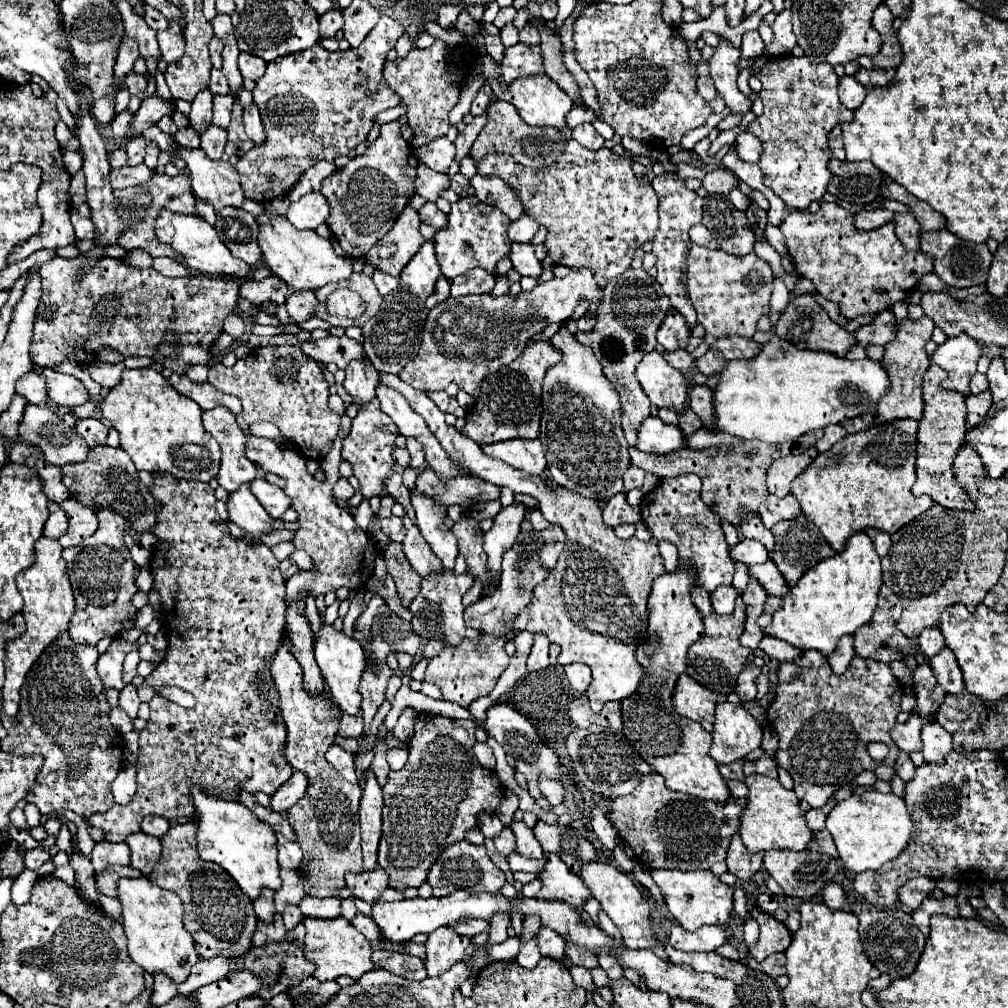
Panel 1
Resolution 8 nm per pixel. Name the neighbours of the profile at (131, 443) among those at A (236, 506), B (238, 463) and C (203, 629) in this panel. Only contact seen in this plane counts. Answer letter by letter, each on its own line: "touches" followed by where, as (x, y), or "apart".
A: apart
B: touches (214, 440)
C: touches (180, 478)

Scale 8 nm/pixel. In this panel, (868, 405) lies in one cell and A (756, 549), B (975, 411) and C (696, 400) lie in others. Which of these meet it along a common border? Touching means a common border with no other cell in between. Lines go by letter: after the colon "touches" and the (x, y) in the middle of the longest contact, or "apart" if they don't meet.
A: apart
B: apart
C: touches (714, 409)

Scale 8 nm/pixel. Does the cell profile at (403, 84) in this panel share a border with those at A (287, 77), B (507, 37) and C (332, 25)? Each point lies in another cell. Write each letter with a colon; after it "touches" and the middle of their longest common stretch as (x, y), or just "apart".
A: touches (387, 84)
B: apart
C: apart

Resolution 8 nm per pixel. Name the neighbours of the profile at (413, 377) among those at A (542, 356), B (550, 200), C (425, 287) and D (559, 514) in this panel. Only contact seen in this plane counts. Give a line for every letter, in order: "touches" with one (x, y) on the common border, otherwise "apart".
A: touches (497, 370)
B: touches (593, 273)
C: touches (420, 345)
D: touches (411, 385)

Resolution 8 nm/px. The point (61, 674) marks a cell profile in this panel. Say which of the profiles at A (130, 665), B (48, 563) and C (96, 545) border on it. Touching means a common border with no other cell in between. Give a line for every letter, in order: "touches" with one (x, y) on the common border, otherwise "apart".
A: apart
B: touches (27, 674)
C: touches (78, 644)

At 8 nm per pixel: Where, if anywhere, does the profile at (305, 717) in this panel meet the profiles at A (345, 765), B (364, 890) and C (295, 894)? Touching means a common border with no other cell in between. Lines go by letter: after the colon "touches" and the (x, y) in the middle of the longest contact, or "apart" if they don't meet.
A: touches (335, 768)
B: touches (351, 873)
C: touches (302, 882)

